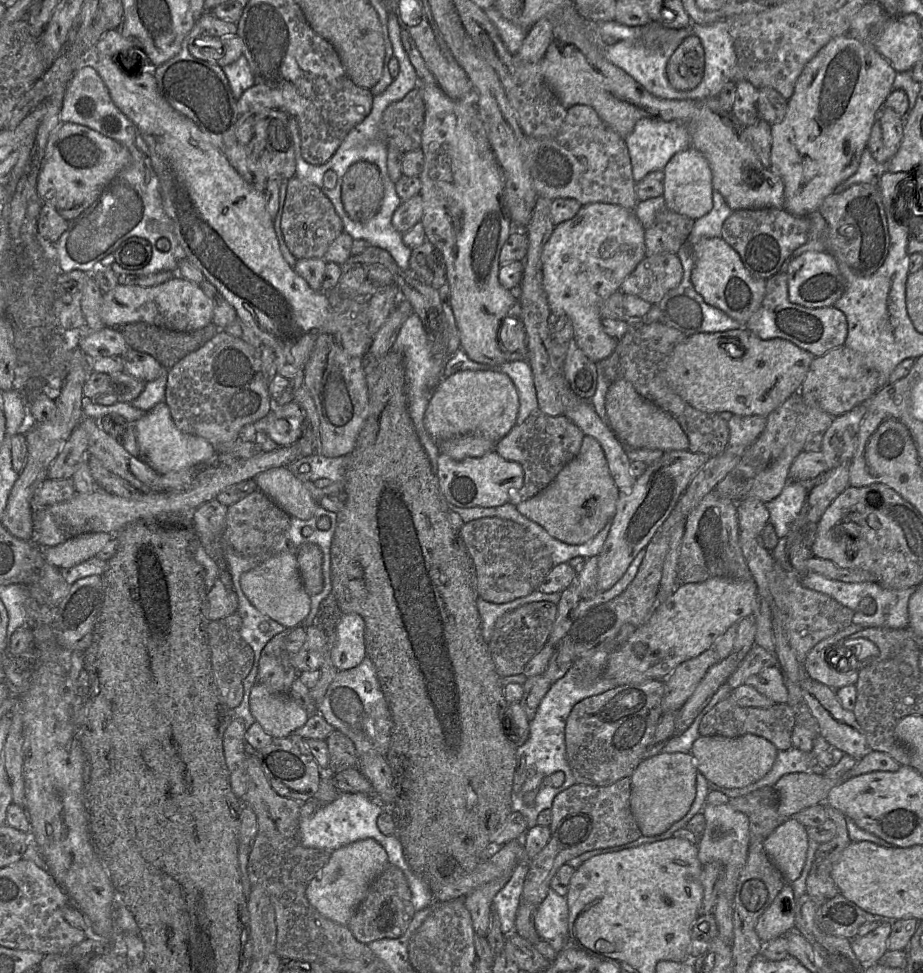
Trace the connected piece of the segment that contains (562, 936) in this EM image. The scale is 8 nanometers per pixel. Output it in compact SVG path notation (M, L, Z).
M550 888L545 899L537 906L534 923L539 937L557 952L569 945L568 906L564 896Z

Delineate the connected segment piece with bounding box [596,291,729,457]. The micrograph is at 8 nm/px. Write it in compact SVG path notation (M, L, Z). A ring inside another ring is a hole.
M621 291L612 294L603 303L600 309L600 316L601 319L608 318L624 321L628 324L628 330L621 339L617 340L616 349L611 354L611 356L596 363L597 371L598 368L602 368L603 375L611 384L618 380L625 380L630 382L639 395L670 414L678 422L682 430L687 435L689 440L688 451L692 453L705 454L710 457L717 456L724 452L729 441L728 422L722 419L718 413L706 413L693 408L670 387L666 380L666 363L668 358L671 355L673 349L678 344L682 343L687 338L687 336L684 333L660 322L648 324L644 323L642 318L628 315L623 305L623 294Z

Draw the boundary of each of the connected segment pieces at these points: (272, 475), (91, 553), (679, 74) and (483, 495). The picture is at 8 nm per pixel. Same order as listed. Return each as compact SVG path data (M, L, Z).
M287 466L260 473L253 480L258 490L272 499L290 517L302 520L313 517L318 503Z
M87 533L53 547L45 547L48 563L57 568L71 568L94 558L114 538L110 533Z
M694 33L677 47L666 65L666 74L671 86L677 90L692 90L703 79L705 52Z
M495 451L479 458L466 458L461 461L440 453L436 474L440 490L449 505L461 508L495 507L509 503L509 492L520 489L524 481L522 466L503 459Z

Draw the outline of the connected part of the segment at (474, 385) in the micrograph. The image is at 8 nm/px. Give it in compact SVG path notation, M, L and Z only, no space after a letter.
M463 370L440 382L425 411L423 423L427 433L438 443L466 435L497 442L516 426L518 409L517 390L506 374Z

